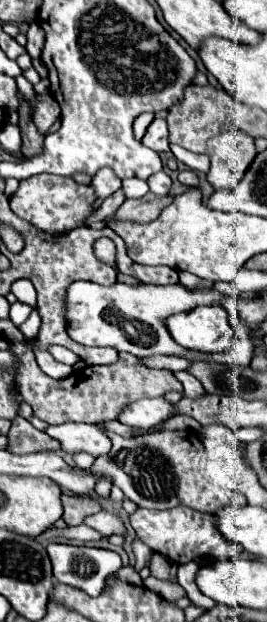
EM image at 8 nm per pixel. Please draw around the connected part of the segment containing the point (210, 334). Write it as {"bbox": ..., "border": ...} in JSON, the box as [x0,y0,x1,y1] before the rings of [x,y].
{"bbox":[166,306,234,352],"border":[[[198,306],[190,312],[170,316],[166,326],[174,340],[188,350],[228,352],[234,342],[230,314],[224,306]]]}

